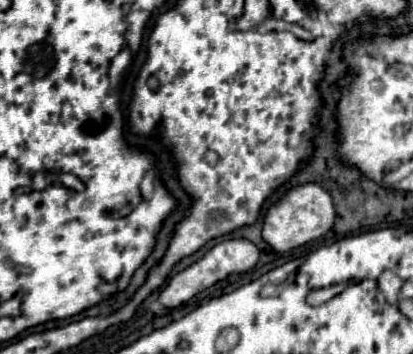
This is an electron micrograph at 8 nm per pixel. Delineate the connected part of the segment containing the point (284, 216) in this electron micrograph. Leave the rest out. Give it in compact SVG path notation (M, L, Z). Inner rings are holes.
M314 182L300 184L300 186L290 188L282 200L278 200L266 210L264 224L262 224L262 238L276 252L286 252L286 250L298 248L310 240L324 236L334 226L334 218L336 214L334 214L330 194Z

